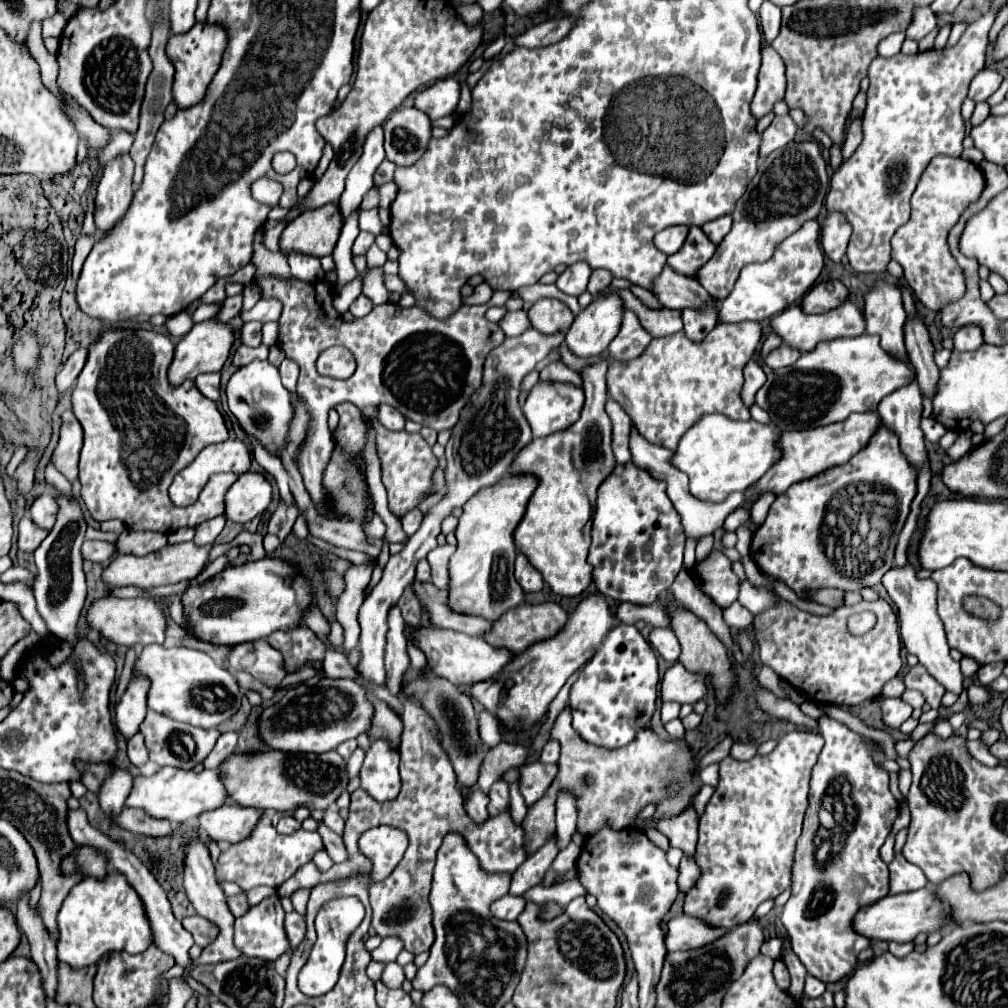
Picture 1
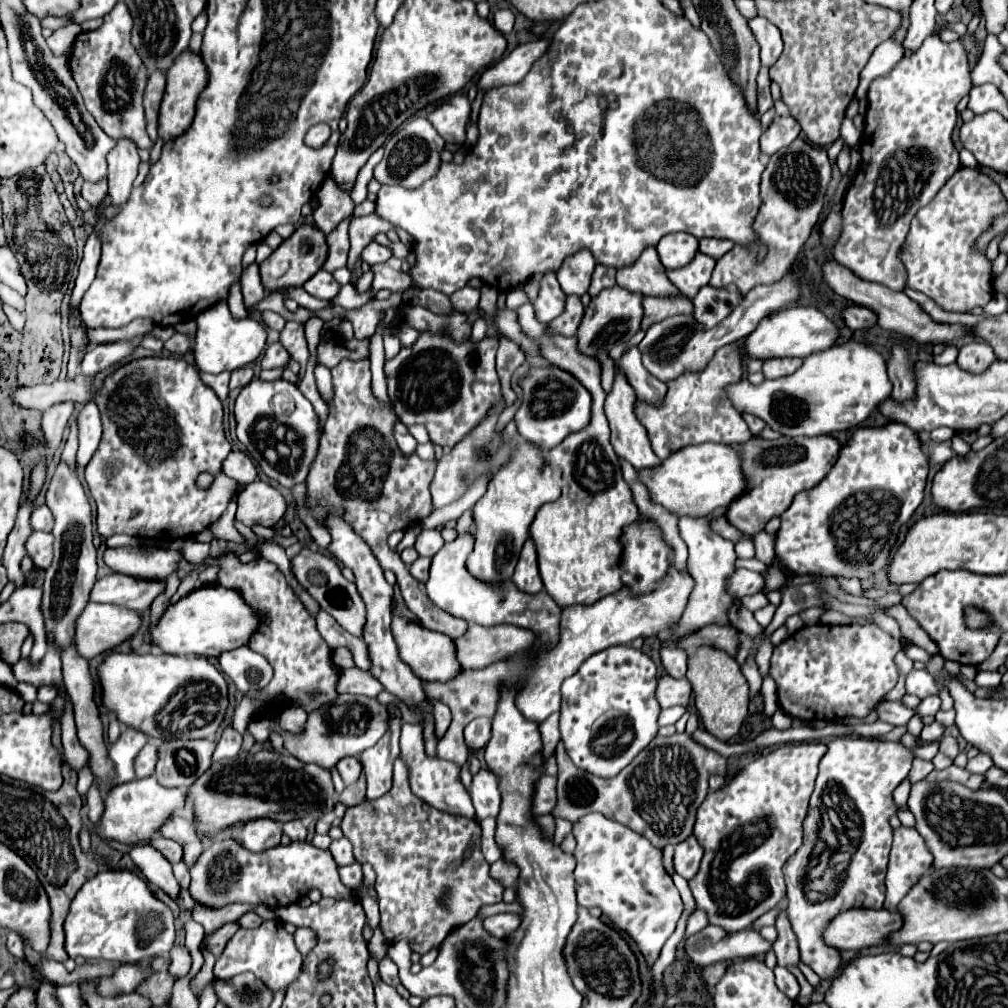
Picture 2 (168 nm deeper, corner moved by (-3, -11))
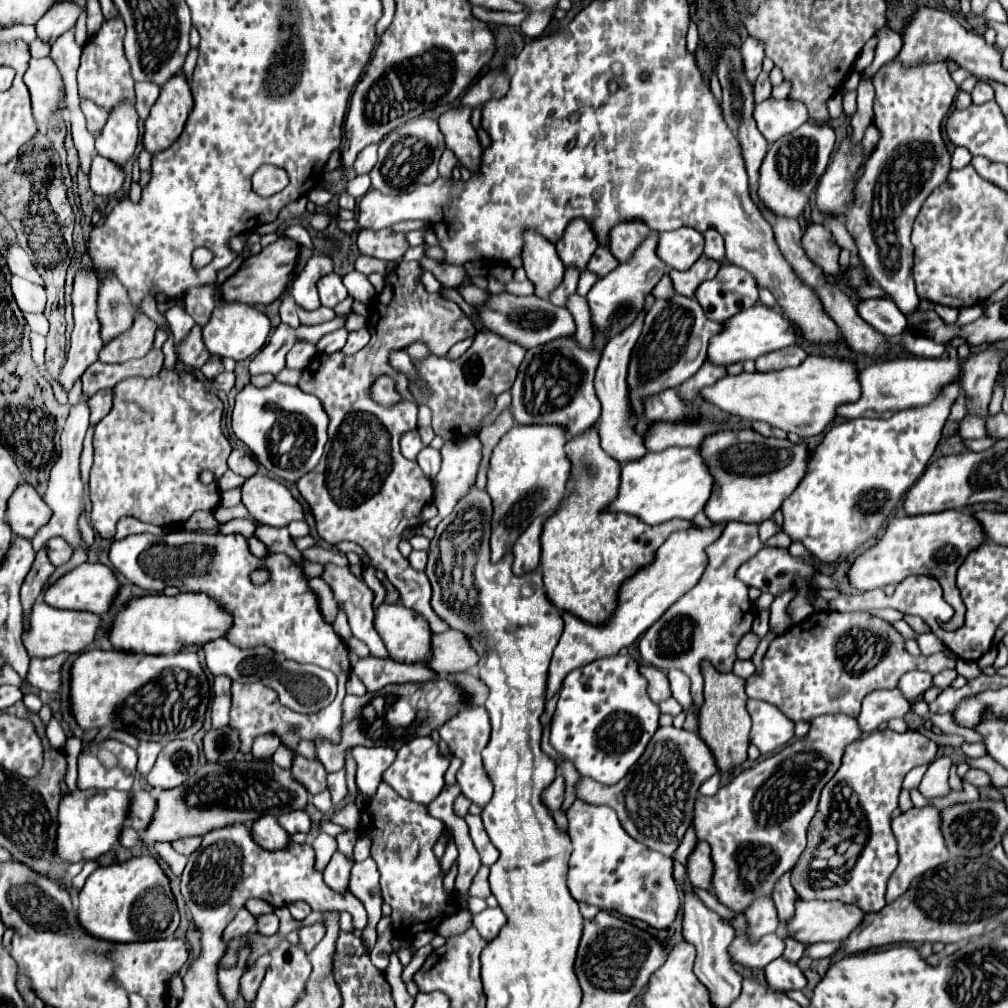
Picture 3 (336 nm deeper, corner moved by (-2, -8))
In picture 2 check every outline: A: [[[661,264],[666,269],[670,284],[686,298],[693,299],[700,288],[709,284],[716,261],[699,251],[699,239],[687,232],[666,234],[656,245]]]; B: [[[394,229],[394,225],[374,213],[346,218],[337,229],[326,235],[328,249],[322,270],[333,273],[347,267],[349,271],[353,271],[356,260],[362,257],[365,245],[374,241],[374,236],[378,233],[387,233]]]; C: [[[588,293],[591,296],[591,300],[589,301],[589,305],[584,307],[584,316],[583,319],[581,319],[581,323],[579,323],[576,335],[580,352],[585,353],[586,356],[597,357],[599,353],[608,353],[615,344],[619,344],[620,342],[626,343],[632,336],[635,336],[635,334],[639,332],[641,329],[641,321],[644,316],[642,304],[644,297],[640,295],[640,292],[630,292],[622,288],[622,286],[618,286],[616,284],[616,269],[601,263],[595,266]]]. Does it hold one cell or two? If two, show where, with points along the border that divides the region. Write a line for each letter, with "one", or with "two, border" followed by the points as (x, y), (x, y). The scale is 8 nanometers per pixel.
A: two, border (698, 250), (692, 259), (682, 267), (666, 271)
B: two, border (351, 218), (348, 221), (347, 227), (349, 251), (346, 266)
C: two, border (615, 282), (610, 287), (605, 287), (591, 297)

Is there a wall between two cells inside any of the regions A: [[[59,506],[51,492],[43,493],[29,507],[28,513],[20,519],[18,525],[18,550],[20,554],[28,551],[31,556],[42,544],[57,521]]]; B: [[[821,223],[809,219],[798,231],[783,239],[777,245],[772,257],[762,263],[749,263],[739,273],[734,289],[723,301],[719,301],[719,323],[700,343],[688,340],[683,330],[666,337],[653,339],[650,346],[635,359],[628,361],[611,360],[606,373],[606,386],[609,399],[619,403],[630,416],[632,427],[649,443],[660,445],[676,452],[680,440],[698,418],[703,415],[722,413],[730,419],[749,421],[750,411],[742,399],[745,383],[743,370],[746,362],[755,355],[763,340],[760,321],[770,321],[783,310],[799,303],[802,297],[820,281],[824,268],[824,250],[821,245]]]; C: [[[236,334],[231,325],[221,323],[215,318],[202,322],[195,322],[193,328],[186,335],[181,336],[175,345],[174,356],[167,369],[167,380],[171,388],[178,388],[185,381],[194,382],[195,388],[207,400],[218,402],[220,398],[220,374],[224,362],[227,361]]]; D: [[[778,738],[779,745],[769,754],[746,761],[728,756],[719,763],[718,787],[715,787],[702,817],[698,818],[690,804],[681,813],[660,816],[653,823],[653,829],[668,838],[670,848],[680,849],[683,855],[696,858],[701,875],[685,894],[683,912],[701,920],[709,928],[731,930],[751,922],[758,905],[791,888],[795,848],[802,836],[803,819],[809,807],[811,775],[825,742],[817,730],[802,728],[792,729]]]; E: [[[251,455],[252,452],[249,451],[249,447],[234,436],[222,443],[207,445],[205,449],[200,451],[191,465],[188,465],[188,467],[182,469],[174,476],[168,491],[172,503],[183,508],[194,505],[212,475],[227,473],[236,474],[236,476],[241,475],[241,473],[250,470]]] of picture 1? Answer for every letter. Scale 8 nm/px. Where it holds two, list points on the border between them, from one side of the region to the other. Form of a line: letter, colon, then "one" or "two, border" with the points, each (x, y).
A: two, border (28, 513), (36, 524), (48, 531)
B: two, border (719, 322), (739, 322), (742, 320), (759, 322)
C: two, border (218, 373), (202, 373), (193, 381)
D: two, border (699, 818), (698, 837), (694, 855)
E: one

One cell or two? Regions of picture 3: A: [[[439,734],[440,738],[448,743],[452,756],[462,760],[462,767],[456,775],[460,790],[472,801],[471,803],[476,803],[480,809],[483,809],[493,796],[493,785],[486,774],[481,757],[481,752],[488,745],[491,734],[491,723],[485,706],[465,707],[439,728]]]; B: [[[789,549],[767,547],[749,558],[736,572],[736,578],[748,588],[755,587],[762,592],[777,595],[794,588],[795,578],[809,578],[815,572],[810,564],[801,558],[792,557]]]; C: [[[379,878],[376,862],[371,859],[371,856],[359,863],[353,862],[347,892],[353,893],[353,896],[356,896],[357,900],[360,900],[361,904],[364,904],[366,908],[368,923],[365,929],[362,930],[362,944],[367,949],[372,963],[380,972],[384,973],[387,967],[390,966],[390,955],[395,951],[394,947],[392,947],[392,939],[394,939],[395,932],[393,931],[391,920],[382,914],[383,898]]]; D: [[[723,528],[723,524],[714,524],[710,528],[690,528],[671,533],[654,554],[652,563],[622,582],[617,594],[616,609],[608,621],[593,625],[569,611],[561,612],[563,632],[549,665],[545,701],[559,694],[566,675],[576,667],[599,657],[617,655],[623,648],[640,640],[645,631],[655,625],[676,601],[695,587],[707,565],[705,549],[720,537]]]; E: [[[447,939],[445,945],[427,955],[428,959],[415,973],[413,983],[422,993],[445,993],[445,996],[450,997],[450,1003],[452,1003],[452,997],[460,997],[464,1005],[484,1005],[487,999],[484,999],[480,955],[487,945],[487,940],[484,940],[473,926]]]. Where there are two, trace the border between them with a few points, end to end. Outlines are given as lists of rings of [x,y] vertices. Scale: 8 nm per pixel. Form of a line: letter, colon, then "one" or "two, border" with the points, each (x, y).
A: one
B: one
C: two, border (382, 915), (376, 923), (376, 939), (369, 953)
D: one
E: one

